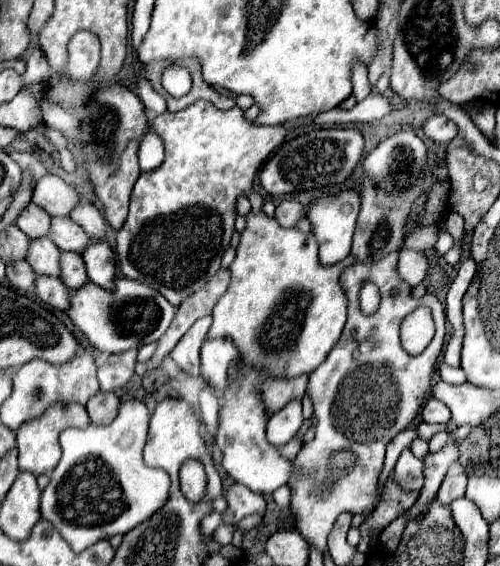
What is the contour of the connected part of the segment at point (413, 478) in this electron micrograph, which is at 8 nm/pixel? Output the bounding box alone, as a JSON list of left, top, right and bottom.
[394,449,422,491]

